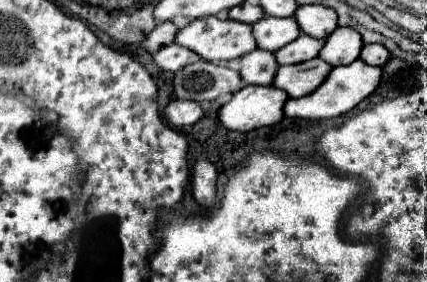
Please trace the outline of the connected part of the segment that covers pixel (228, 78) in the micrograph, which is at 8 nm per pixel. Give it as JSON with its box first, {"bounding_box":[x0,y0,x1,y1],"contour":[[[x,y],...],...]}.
{"bounding_box":[174,59,242,101],"contour":[[[202,59],[174,75],[174,93],[178,99],[214,101],[224,93],[236,93],[240,89],[242,79],[238,71]]]}

